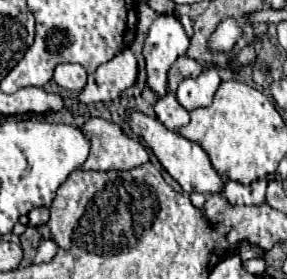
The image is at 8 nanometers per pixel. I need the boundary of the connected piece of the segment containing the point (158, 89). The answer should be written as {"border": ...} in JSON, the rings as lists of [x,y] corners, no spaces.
{"border":[[[159,16],[145,38],[143,58],[147,68],[147,86],[161,98],[167,94],[167,72],[179,56],[185,56],[189,38],[175,16]]]}

